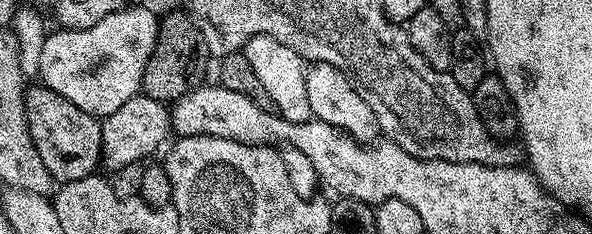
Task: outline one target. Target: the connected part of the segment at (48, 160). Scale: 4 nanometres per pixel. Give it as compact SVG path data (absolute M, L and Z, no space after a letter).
M32 87L27 93L27 121L29 132L33 134L33 142L37 146L37 154L41 154L49 174L53 174L59 184L77 182L77 178L96 175L103 159L103 126L100 117L85 114L85 110L77 110L73 102L61 98L61 94L52 88L38 87Z

